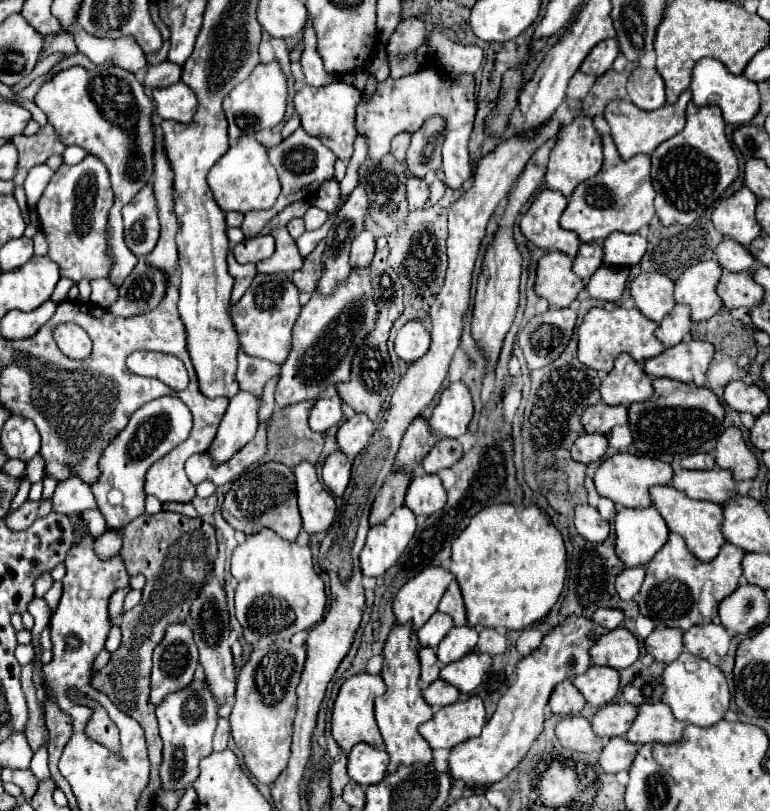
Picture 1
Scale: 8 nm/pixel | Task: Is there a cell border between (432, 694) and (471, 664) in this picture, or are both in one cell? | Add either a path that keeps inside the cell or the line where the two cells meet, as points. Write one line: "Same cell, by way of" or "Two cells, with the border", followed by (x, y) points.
Two cells, with the border (440, 677), (443, 678), (443, 680), (446, 680), (450, 685), (453, 685), (455, 686), (455, 688), (458, 688), (462, 692), (463, 696)

